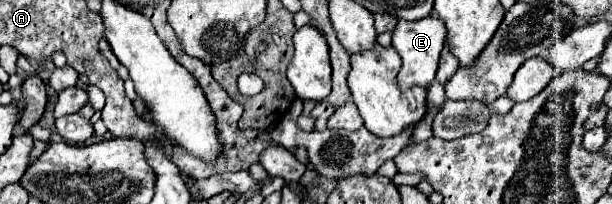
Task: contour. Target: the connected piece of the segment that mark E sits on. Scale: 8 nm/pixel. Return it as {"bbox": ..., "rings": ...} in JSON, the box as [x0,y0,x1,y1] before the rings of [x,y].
{"bbox":[392,16,446,88],"rings":[[[428,16],[428,18],[416,20],[416,22],[398,20],[398,24],[392,32],[392,46],[396,48],[396,52],[402,58],[402,68],[398,72],[402,88],[410,88],[410,86],[428,88],[430,86],[430,82],[434,80],[436,70],[438,70],[438,60],[444,50],[444,40],[446,40],[446,26],[444,26],[444,20],[440,20],[436,16]]]}

